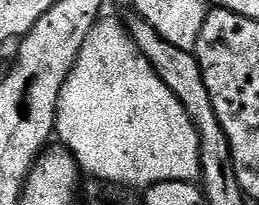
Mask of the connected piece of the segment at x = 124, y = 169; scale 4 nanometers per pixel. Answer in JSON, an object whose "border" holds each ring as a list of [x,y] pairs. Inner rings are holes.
{"border":[[[100,17],[89,37],[85,37],[85,45],[81,45],[81,53],[63,86],[55,122],[58,142],[75,156],[84,176],[91,175],[87,177],[124,189],[146,189],[157,182],[198,180],[201,141],[189,113],[138,51],[124,20],[107,18]]]}

